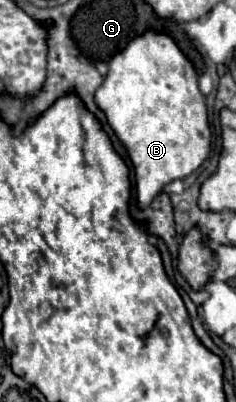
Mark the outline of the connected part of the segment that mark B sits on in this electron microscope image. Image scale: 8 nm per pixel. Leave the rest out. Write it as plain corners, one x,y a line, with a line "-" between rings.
147,30
143,36
137,36
127,44
125,50
115,54
109,62
109,72
95,94
95,104
103,110
107,124
125,146
133,170
135,170
135,194
137,206
147,208
157,194
171,180
185,178
197,170
211,150
211,130
207,120
205,96
199,92
197,74
185,54
177,48
173,38
167,34

